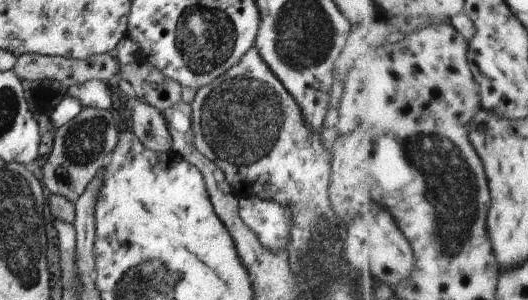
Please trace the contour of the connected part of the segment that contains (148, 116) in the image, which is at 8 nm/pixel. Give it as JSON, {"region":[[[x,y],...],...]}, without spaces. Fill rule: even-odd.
{"region":[[[129,97],[126,104],[131,112],[130,131],[145,148],[167,154],[172,152],[172,138],[163,113],[154,106],[145,104],[137,97]]]}

